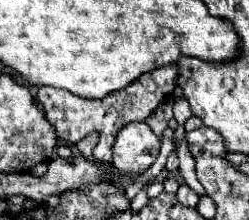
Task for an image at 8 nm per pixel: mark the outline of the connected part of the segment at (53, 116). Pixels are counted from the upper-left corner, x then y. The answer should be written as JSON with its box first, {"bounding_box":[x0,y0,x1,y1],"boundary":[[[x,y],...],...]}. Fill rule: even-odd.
{"bounding_box":[37,64,178,164],"boundary":[[[173,64],[143,74],[123,90],[117,90],[105,96],[103,100],[83,100],[81,96],[71,96],[69,92],[59,92],[57,88],[39,88],[37,100],[41,102],[45,118],[55,128],[59,140],[65,140],[67,144],[77,144],[87,134],[97,132],[99,142],[93,150],[93,156],[103,164],[103,162],[111,162],[111,146],[117,138],[117,132],[127,122],[145,120],[175,90],[178,76],[178,66]]]}

